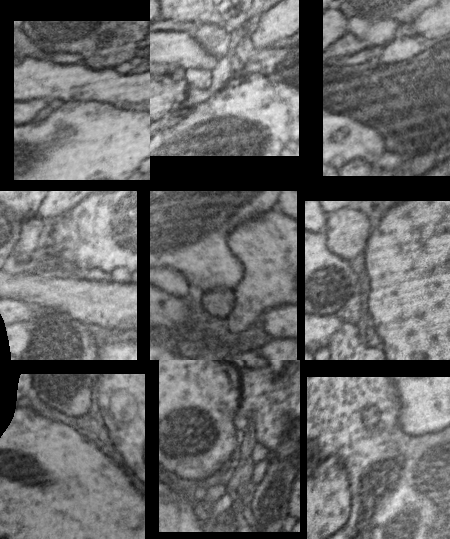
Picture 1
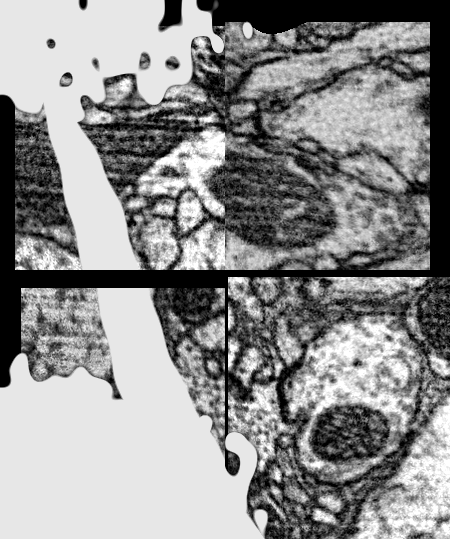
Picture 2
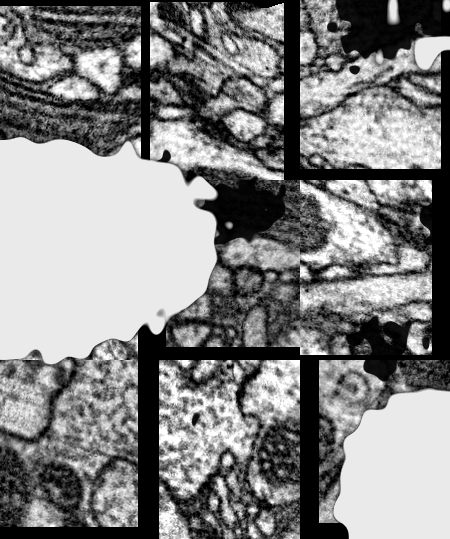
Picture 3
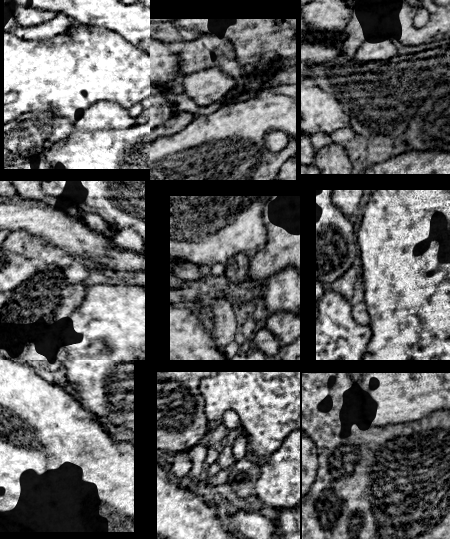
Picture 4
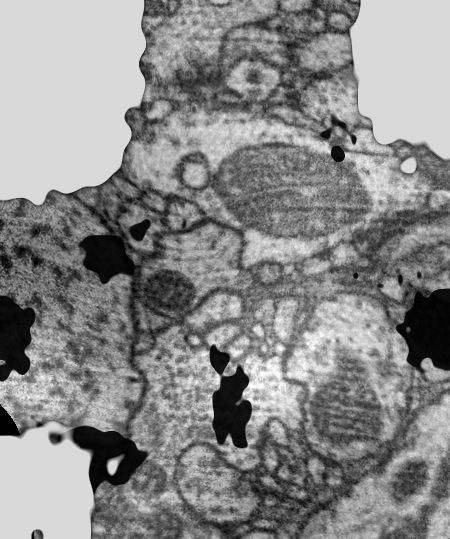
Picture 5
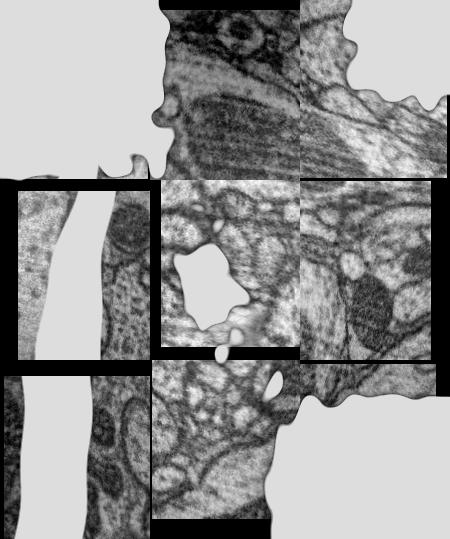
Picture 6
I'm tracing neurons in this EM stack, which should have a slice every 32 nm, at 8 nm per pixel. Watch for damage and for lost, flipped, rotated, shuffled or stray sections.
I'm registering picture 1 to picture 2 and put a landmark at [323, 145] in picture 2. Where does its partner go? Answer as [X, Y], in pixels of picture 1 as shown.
[134, 165]

